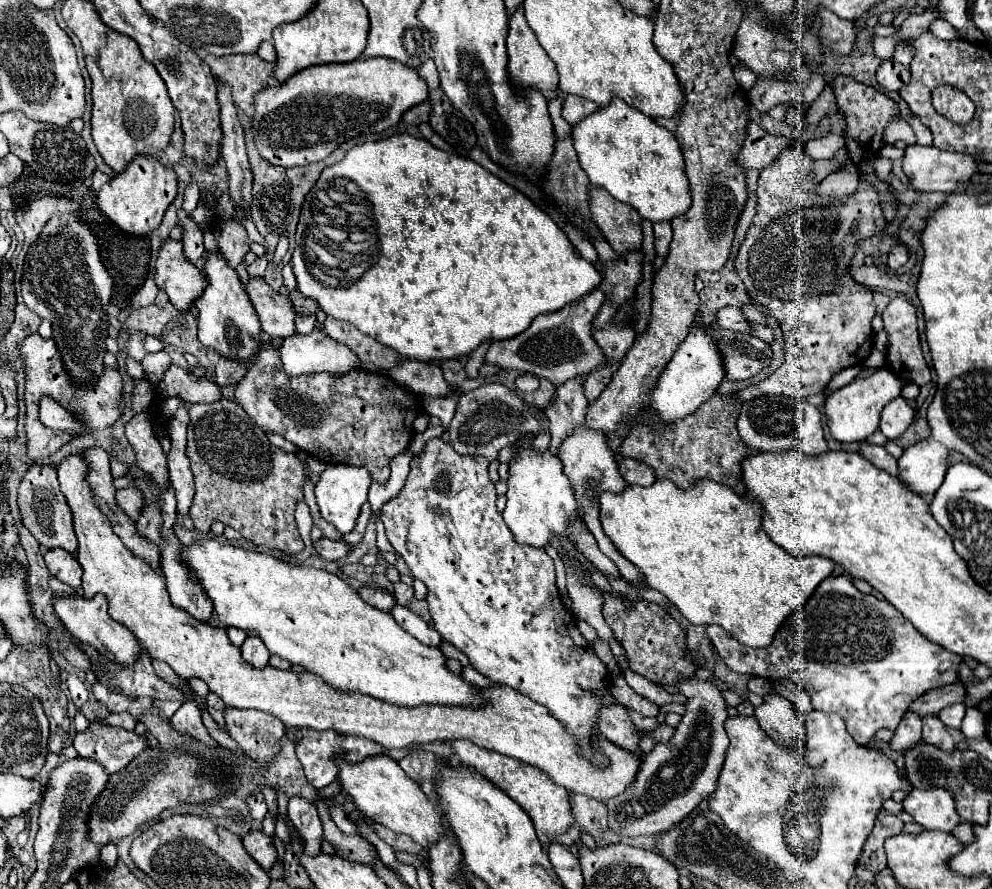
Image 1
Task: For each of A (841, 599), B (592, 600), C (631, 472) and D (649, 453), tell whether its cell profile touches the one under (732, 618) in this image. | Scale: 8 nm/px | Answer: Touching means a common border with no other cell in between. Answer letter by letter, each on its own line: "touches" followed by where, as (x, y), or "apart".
A: touches (776, 630)
B: apart
C: touches (642, 485)
D: touches (702, 479)

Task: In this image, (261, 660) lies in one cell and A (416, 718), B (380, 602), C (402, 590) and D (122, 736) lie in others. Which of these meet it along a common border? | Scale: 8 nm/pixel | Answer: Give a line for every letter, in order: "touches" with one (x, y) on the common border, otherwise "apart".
A: touches (250, 663)
B: apart
C: apart
D: apart

